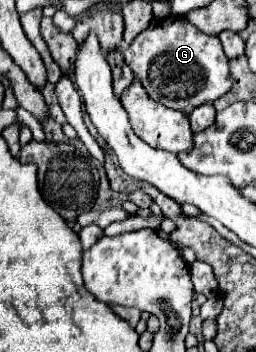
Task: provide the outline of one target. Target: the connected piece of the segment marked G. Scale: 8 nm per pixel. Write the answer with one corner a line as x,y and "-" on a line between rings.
180,16
164,18
154,28
140,32
122,56
152,100
184,114
196,106
214,102
232,86
228,58
222,52
220,40
200,32

